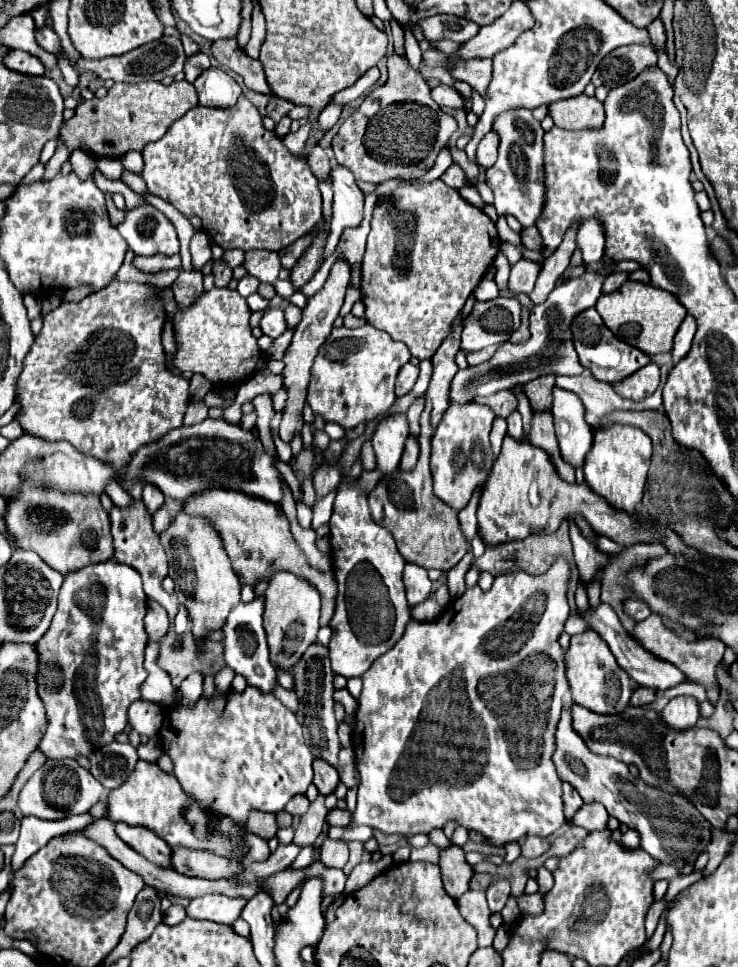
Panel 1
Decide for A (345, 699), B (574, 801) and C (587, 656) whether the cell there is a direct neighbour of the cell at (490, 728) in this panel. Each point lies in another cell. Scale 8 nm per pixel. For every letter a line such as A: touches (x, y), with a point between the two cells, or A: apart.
A: touches (356, 706)
B: touches (563, 802)
C: touches (566, 676)

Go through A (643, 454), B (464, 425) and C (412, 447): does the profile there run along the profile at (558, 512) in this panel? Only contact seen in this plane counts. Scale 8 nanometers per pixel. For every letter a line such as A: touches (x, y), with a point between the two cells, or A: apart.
A: touches (607, 501)
B: touches (490, 471)
C: apart

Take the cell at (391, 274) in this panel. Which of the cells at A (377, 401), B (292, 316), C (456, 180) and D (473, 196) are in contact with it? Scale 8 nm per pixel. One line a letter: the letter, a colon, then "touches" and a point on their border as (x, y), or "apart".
A: touches (391, 337)
B: apart
C: touches (447, 185)
D: touches (468, 201)

